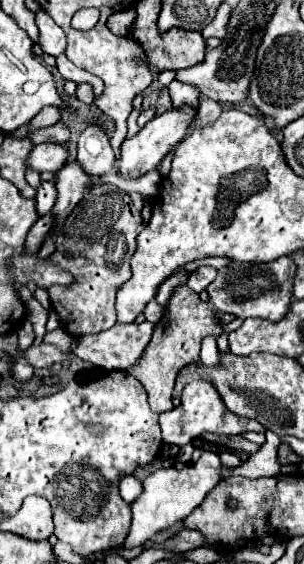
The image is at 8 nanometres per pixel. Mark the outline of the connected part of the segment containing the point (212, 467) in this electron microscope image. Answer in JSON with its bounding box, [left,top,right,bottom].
[125,450,223,548]

